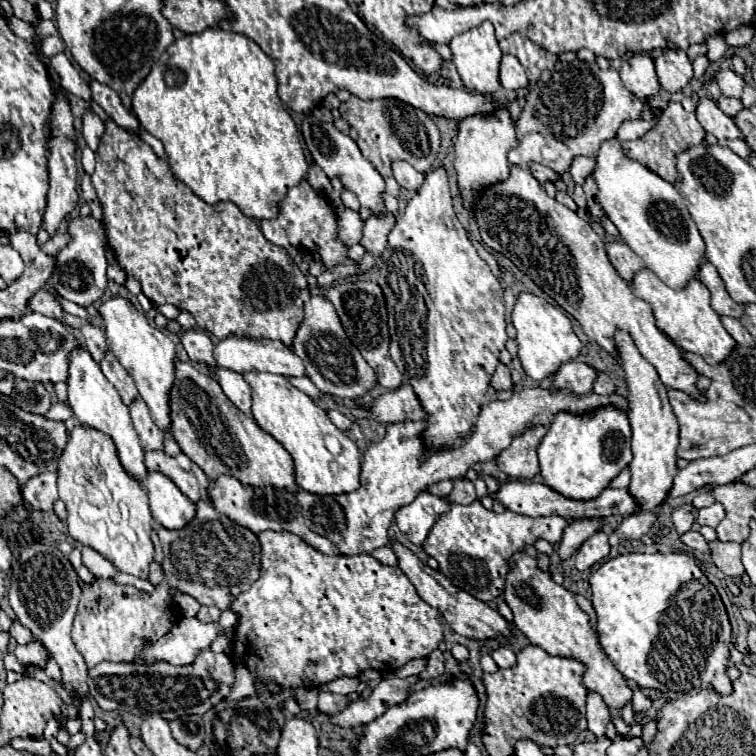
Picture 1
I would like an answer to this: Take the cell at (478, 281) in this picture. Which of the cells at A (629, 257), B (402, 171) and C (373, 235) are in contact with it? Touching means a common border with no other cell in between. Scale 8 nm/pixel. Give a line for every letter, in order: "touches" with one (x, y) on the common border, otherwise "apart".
A: apart
B: touches (420, 186)
C: touches (387, 235)

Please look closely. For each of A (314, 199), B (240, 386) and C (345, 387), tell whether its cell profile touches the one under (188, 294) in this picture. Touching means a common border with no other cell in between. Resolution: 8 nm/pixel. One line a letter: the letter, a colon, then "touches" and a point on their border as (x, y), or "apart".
A: touches (267, 238)
B: apart
C: touches (302, 319)

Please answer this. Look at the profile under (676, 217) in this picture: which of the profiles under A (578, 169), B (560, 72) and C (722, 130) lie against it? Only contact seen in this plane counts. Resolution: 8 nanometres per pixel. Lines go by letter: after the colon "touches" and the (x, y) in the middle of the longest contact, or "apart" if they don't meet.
A: touches (595, 166)
B: touches (601, 143)
C: apart

